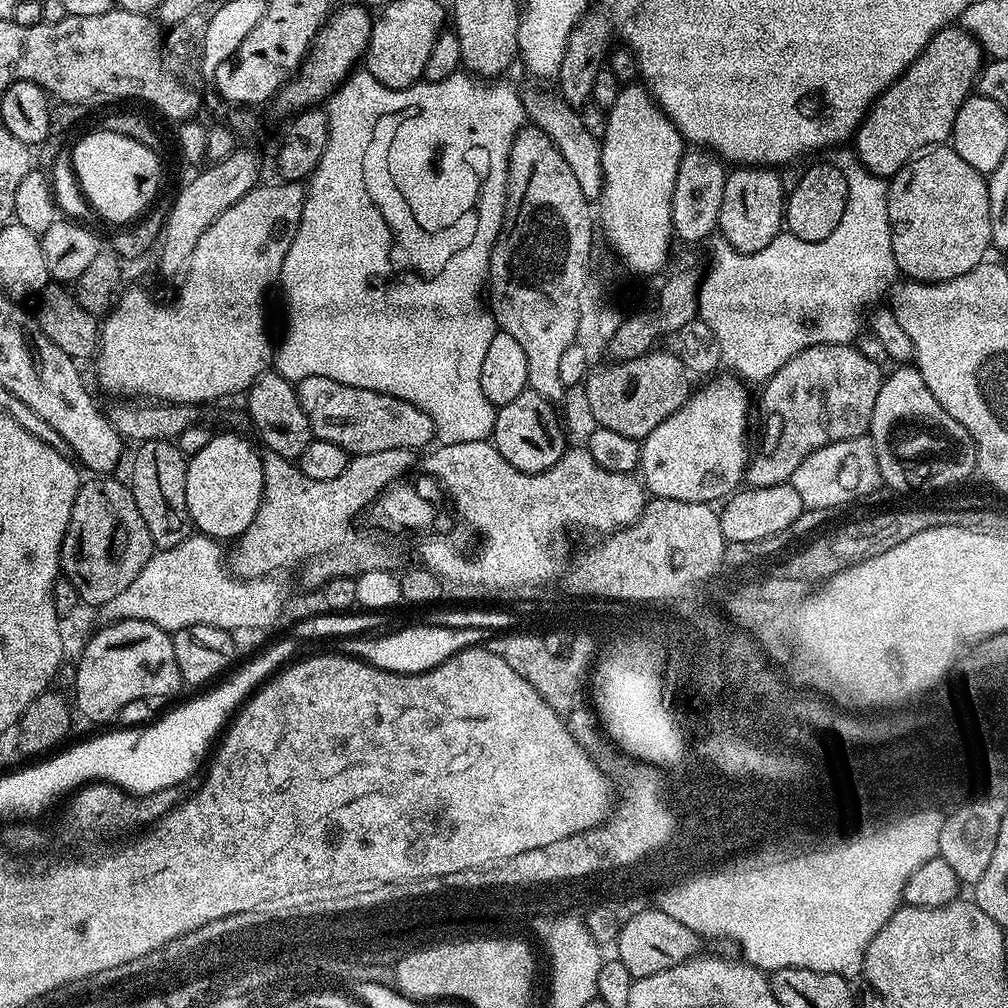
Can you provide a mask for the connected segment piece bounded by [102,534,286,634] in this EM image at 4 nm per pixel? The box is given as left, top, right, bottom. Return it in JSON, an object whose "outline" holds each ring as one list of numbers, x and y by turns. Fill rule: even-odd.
{"outline":[[193,534,182,542,182,546,162,548,153,551,150,562,142,566,142,574,102,606,104,620,141,620,158,626,166,633,177,632,186,626,195,624,209,624,215,628,223,628,225,632,235,633,235,628,272,628,279,622,285,611,285,601,280,601,280,588,272,578,257,578,245,580,230,571,226,563,226,552,222,549,221,541,213,540,211,536]]}

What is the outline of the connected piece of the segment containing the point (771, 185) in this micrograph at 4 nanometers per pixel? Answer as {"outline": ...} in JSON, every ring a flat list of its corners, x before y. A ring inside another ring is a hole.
{"outline":[[768,166,733,167,724,178,719,235,742,254,762,250,780,235,785,223,785,207,786,195,779,171]]}

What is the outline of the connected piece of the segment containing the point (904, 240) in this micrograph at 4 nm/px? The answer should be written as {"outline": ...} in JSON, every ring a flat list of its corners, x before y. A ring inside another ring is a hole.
{"outline":[[933,146,913,156,888,186,888,221,894,246,894,262,899,275,924,284,937,284,958,278,974,266,985,263,988,248,993,247,990,230,990,194,985,173,974,170,951,146]]}

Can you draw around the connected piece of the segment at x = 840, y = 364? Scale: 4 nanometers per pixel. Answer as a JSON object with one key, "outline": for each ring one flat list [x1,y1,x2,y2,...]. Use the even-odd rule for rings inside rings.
{"outline":[[819,344,802,350,786,362,786,366,763,381,760,392,760,449,751,453,746,480,751,487,778,486,792,479,794,470,810,454,827,444,853,440,865,435,874,414,874,402,882,371,864,352,859,352,852,344]]}

